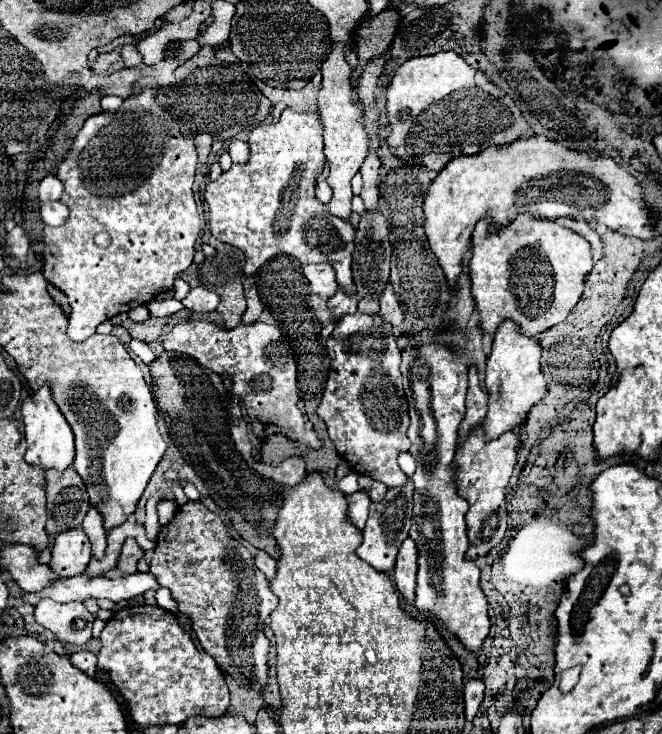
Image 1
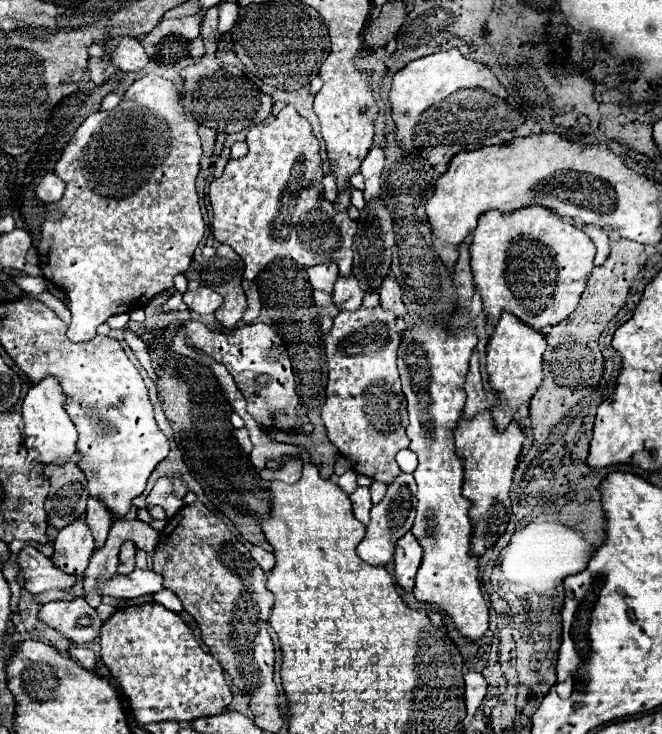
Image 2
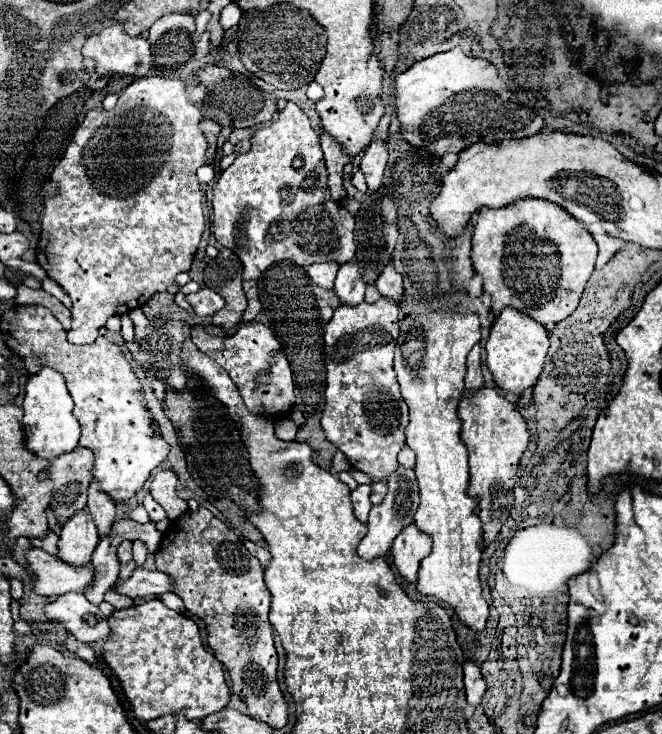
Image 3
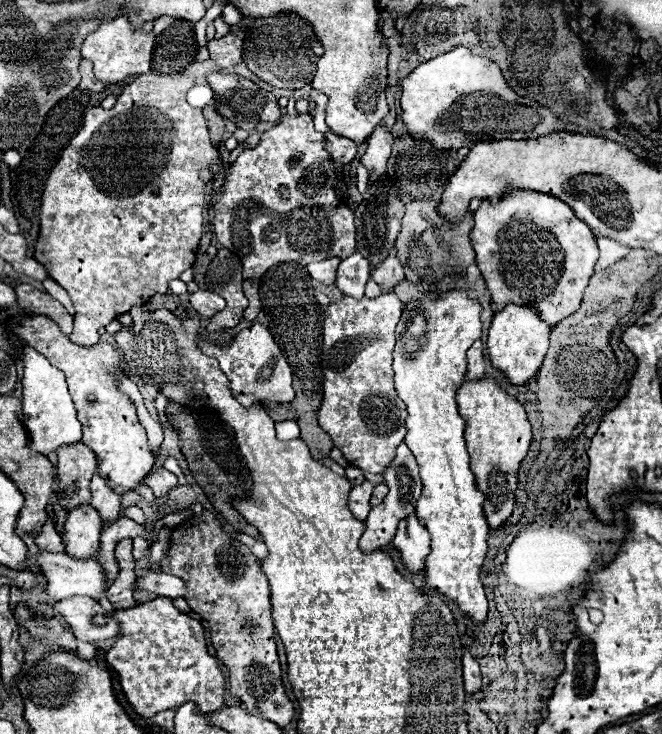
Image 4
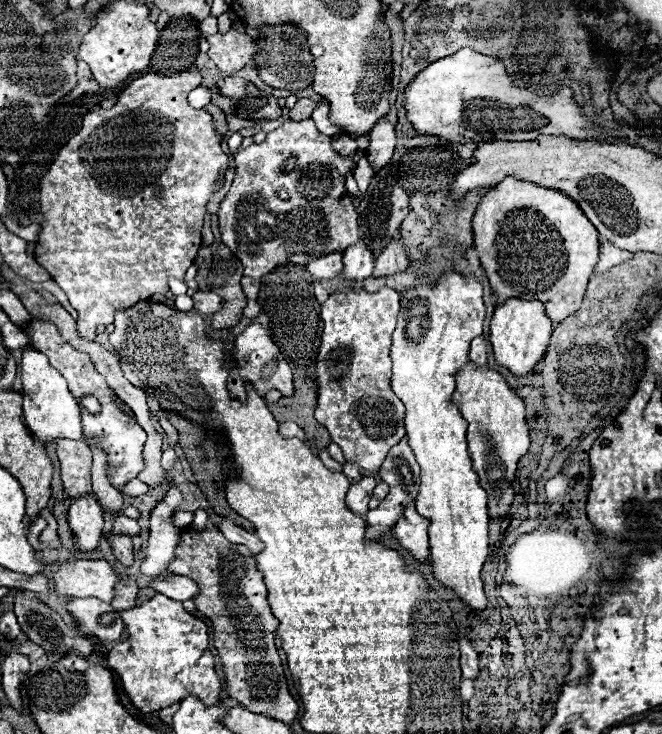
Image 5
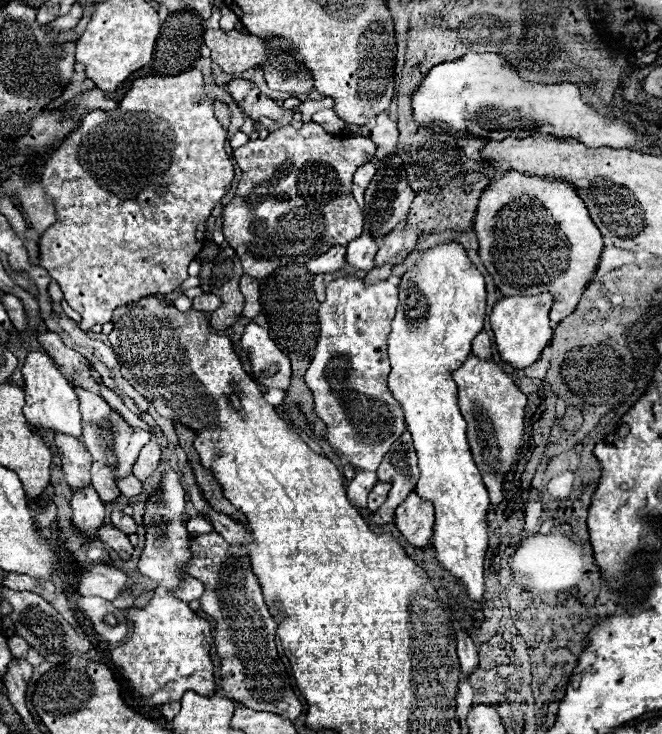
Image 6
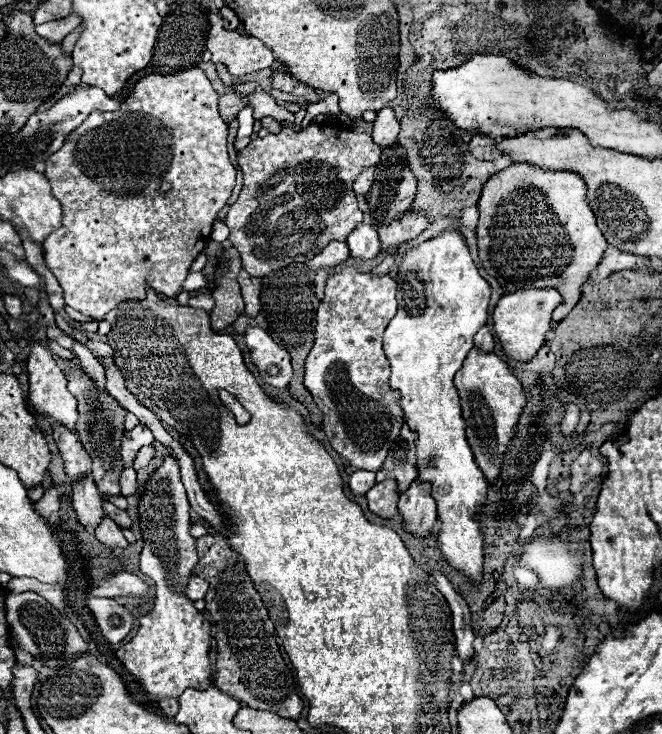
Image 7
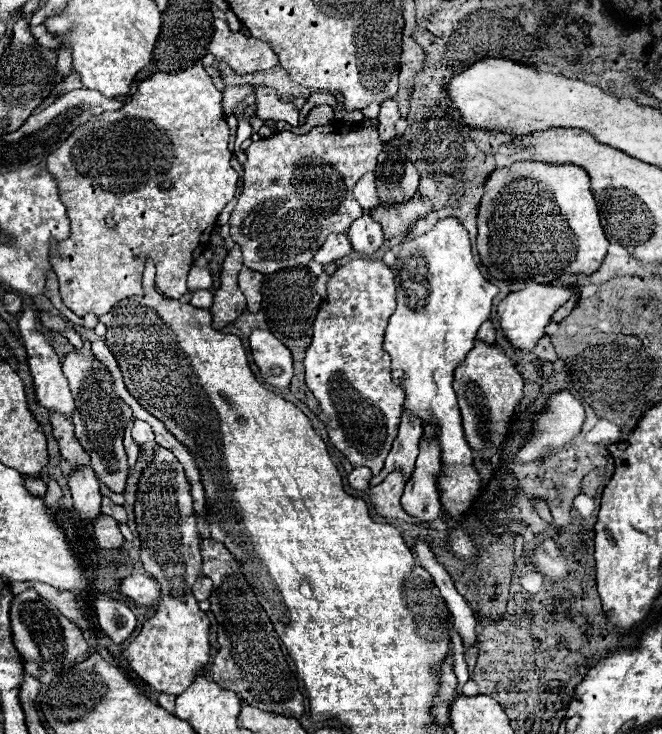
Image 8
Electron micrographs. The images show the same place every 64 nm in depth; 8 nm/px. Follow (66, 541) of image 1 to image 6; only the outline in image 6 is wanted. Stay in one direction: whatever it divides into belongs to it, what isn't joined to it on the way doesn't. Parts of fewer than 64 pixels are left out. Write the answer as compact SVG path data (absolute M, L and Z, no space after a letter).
M92 486L84 490L76 490L72 496L72 524L84 532L86 538L96 538L98 528L104 522L104 504L98 498Z

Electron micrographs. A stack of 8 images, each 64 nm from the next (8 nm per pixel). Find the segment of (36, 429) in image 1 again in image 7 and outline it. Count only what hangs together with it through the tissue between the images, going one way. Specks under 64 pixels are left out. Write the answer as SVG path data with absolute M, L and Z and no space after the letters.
M34 344L32 346L32 352L28 356L28 362L26 362L26 372L28 372L28 412L36 412L36 414L44 414L50 418L52 424L62 424L66 426L68 430L76 432L76 422L78 422L78 400L68 392L66 384L66 376L64 372L56 366L56 360L52 356L52 352L42 346L42 344Z

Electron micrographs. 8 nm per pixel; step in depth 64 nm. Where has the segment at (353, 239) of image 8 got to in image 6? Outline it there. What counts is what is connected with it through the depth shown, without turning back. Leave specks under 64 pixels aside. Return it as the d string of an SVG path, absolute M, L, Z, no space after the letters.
M362 234L360 238L352 240L346 246L346 264L352 270L370 272L374 268L376 252L378 252L378 244L374 242L374 238L368 234Z

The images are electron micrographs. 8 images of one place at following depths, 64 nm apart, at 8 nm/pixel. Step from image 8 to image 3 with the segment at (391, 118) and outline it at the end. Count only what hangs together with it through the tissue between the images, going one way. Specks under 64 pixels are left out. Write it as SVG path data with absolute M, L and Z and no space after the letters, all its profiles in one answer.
M374 138L372 144L366 148L362 162L360 162L360 170L364 172L366 184L368 184L368 194L372 194L372 192L376 192L376 188L380 188L386 160L388 160L386 142Z

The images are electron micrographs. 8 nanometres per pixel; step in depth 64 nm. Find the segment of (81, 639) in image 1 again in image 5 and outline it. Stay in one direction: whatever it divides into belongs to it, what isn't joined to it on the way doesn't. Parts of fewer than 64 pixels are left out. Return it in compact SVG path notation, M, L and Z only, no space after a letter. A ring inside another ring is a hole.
M74 598L66 602L66 610L72 616L80 636L84 638L94 636L100 640L118 640L124 632L124 624L118 612L98 598ZM102 614L114 614L114 620L110 624L100 624Z

